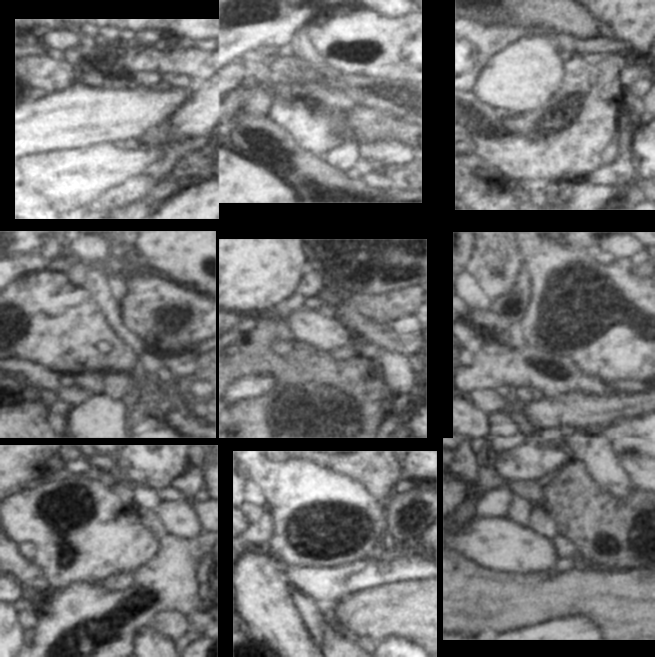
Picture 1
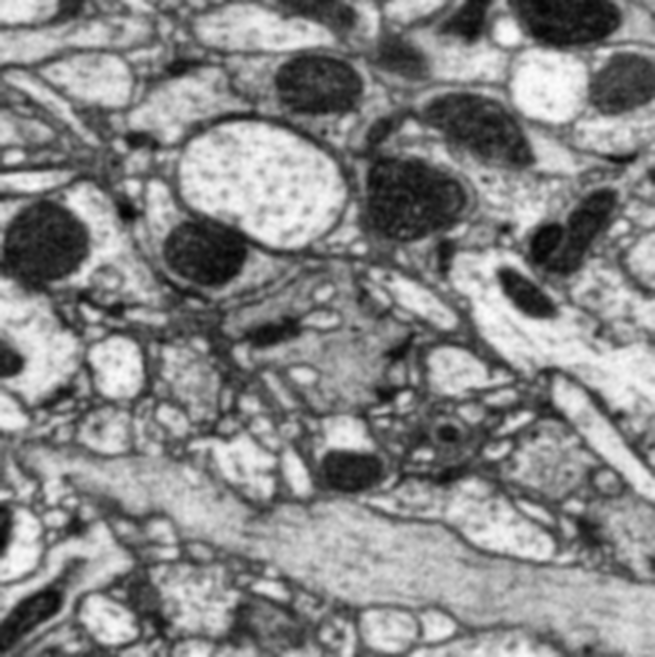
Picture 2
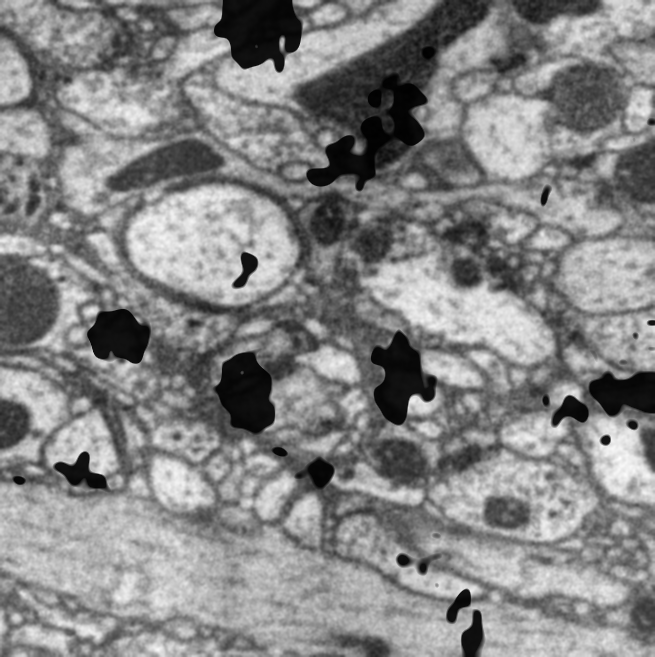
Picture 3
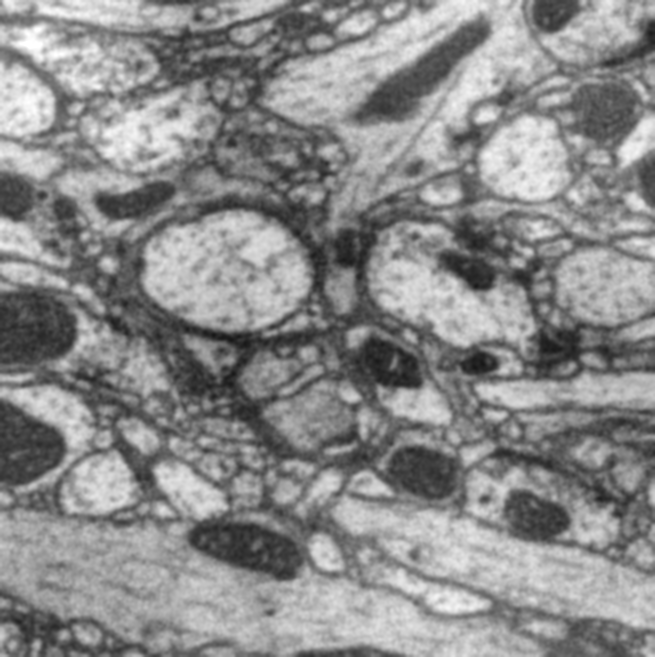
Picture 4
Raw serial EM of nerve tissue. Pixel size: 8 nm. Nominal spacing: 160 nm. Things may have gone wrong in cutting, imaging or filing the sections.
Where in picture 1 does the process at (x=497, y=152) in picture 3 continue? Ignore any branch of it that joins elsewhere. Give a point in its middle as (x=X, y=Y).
(x=521, y=78)

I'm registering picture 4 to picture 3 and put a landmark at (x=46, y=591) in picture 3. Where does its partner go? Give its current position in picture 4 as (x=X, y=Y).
(x=78, y=618)

